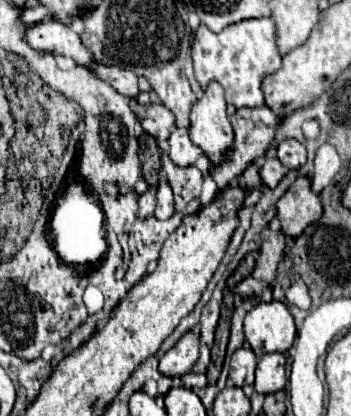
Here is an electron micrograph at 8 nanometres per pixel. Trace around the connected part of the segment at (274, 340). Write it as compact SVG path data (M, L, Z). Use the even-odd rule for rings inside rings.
M261 302L245 316L243 332L257 356L269 352L287 352L295 340L295 322L283 302Z

